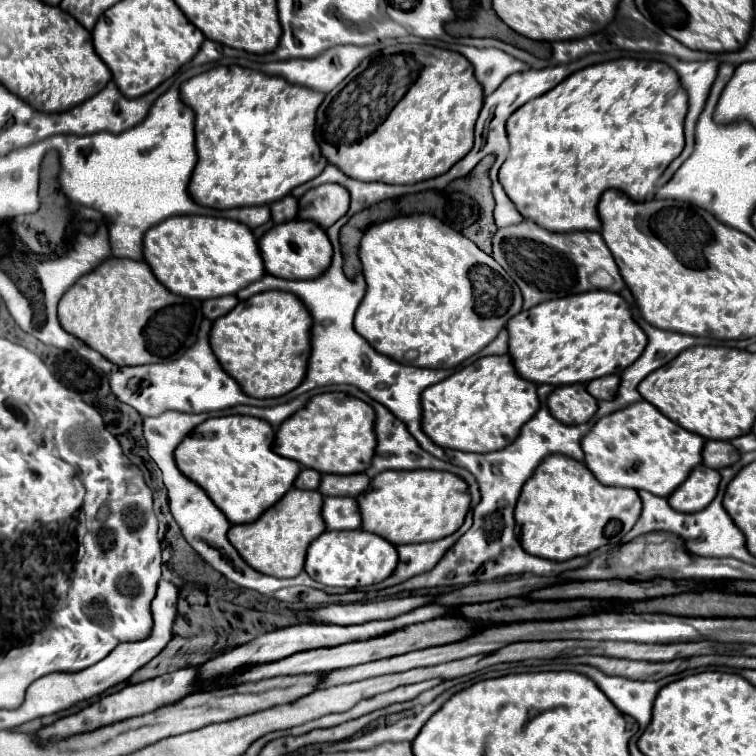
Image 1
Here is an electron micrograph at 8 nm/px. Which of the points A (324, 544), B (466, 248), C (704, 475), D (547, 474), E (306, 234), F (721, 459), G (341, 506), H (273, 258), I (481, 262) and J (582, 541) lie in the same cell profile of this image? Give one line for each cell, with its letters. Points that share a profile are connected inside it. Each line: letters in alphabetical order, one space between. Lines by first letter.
A
B I
C
D J
E H
F
G

